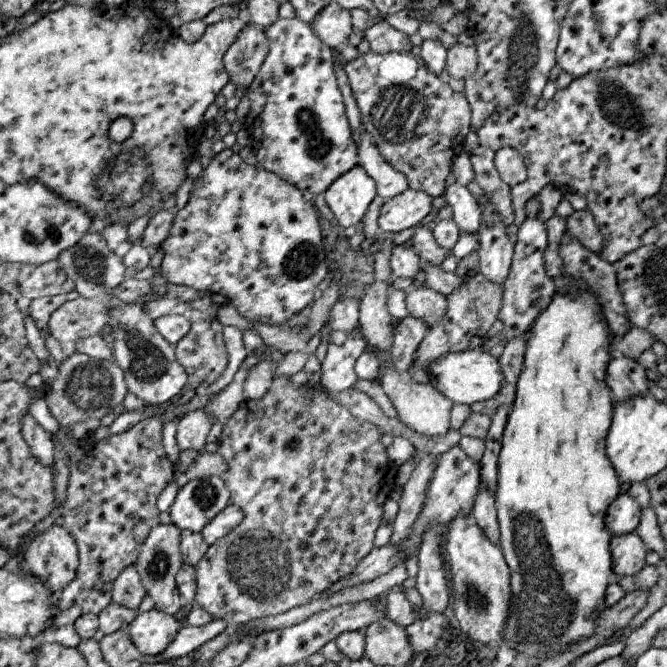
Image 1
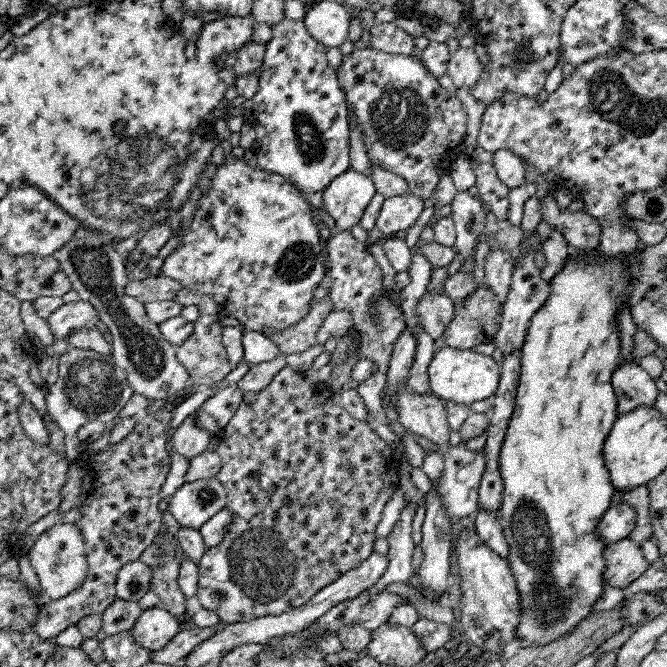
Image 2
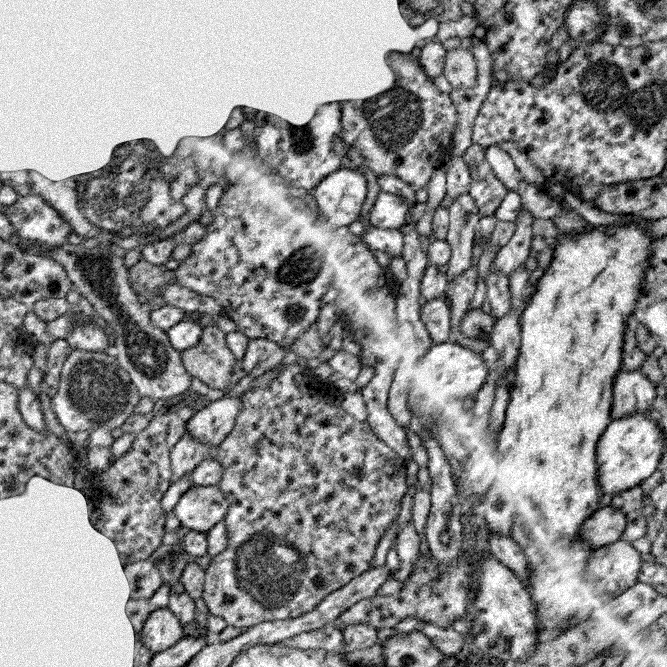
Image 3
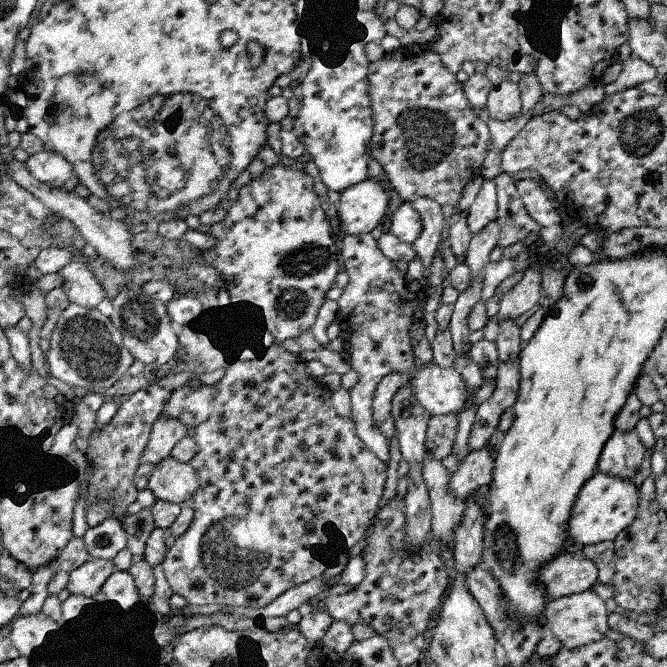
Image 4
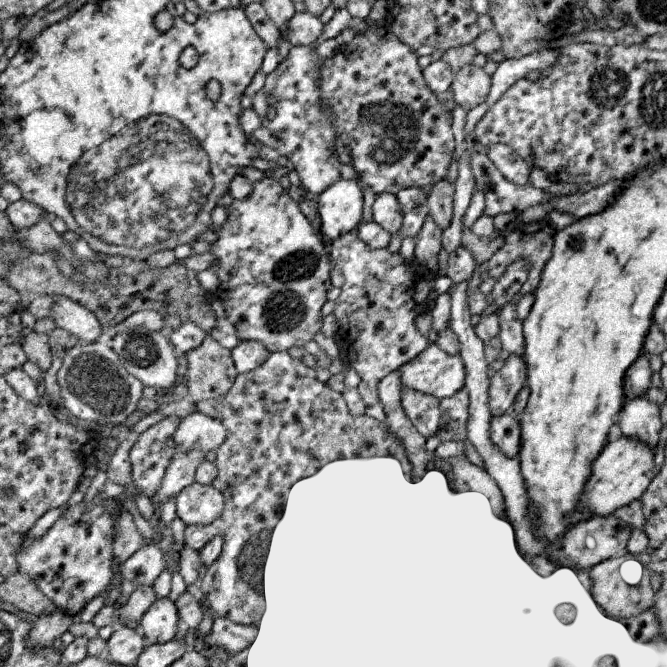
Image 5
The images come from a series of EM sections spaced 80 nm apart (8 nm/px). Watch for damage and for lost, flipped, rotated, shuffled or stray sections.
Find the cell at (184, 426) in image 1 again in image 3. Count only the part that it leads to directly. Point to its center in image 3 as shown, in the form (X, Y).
(188, 455)

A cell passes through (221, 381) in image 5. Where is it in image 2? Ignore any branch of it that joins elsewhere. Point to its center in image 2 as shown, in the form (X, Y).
(204, 355)

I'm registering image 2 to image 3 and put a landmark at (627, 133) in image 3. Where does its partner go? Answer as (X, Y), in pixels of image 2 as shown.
(631, 138)

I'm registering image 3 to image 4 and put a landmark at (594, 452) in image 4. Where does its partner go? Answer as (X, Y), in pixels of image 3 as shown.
(605, 406)

